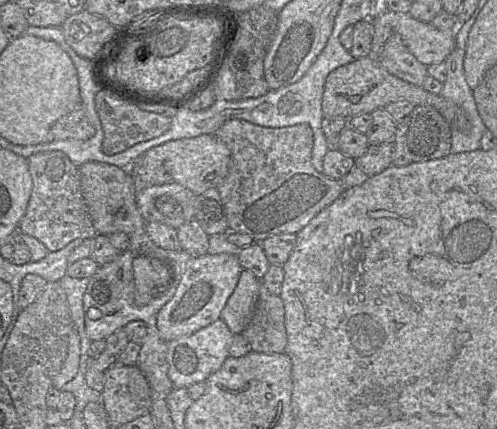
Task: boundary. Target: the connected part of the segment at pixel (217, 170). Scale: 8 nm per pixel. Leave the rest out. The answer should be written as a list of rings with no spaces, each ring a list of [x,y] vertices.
[[[203,134],[194,138],[171,140],[155,146],[127,168],[135,180],[149,186],[176,183],[200,195],[209,188],[217,188],[227,176],[231,152],[215,134]]]

